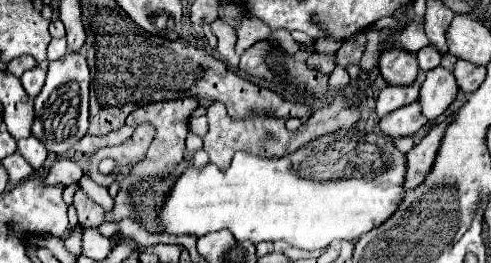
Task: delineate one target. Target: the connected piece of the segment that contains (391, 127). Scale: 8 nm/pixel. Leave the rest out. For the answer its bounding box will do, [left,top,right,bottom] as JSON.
[380,100,428,138]

